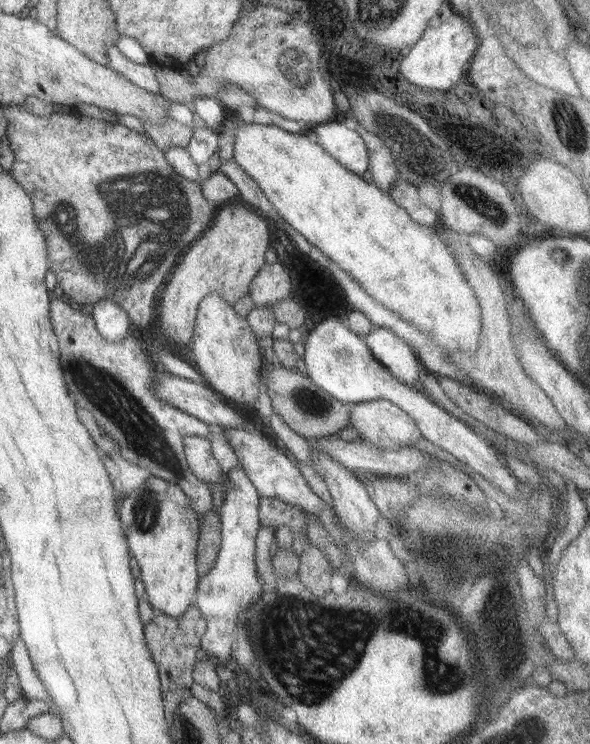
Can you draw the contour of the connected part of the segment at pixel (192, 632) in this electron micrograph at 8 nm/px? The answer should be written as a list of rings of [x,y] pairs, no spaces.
[[[194,604],[178,618],[172,618],[162,612],[155,612],[152,622],[144,626],[144,640],[148,644],[152,660],[158,666],[162,688],[162,700],[166,720],[172,722],[174,711],[192,694],[190,689],[193,686],[193,668],[199,657],[202,655],[200,642],[206,632],[206,617]]]

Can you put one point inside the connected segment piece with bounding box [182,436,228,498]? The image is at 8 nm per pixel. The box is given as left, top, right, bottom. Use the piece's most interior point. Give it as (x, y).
(199, 455)

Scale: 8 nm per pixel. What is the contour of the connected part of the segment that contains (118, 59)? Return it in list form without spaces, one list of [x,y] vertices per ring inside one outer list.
[[[115,44],[108,45],[106,56],[110,69],[115,70],[132,84],[146,90],[146,92],[155,95],[160,94],[160,82],[156,78],[156,72],[152,70],[149,64],[144,65],[132,62],[118,50]]]

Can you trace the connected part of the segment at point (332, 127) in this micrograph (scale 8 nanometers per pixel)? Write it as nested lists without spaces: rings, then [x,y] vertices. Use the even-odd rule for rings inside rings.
[[[329,122],[312,127],[316,143],[331,154],[342,166],[363,176],[369,167],[369,154],[360,133],[340,122]]]

